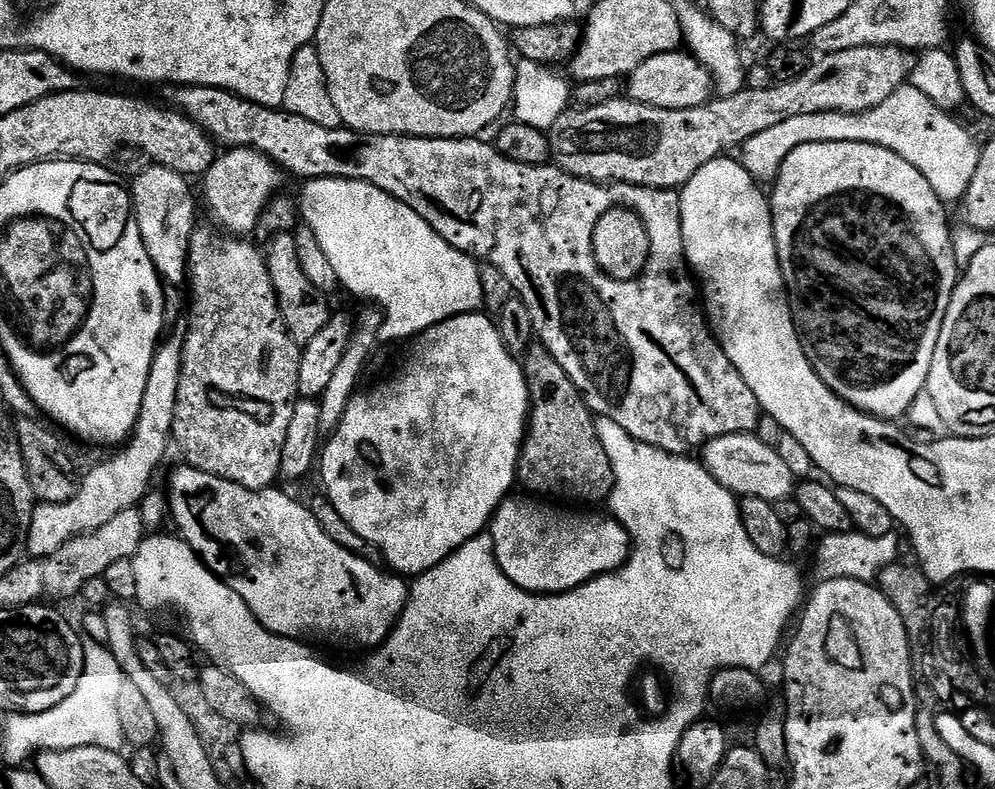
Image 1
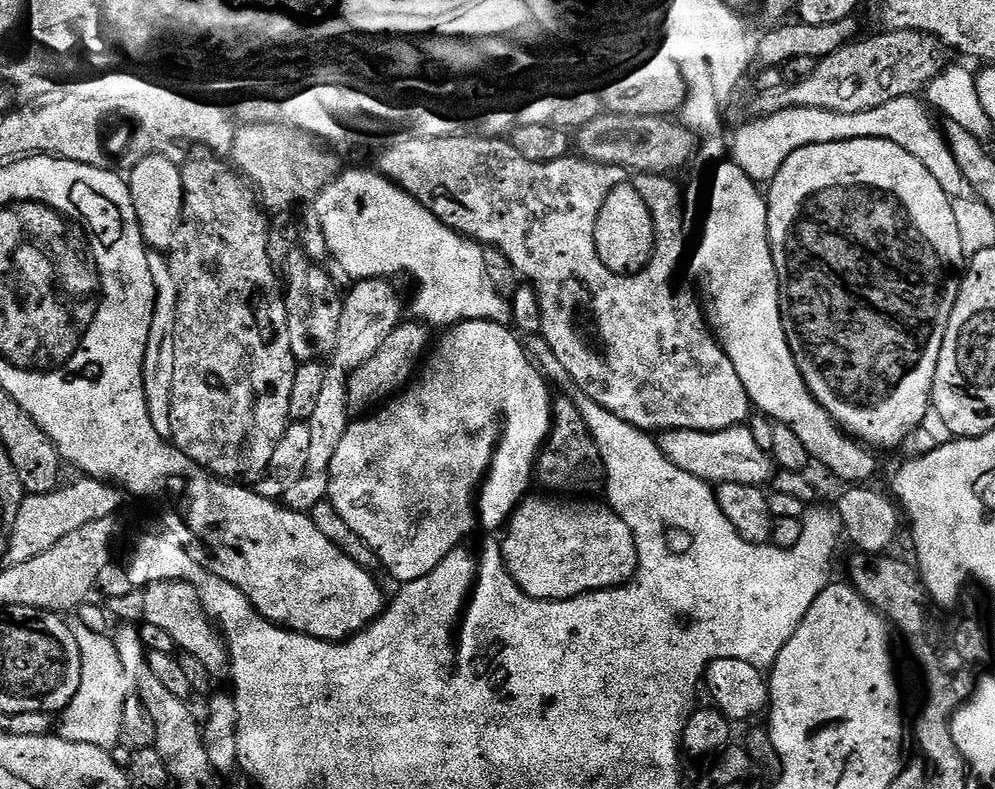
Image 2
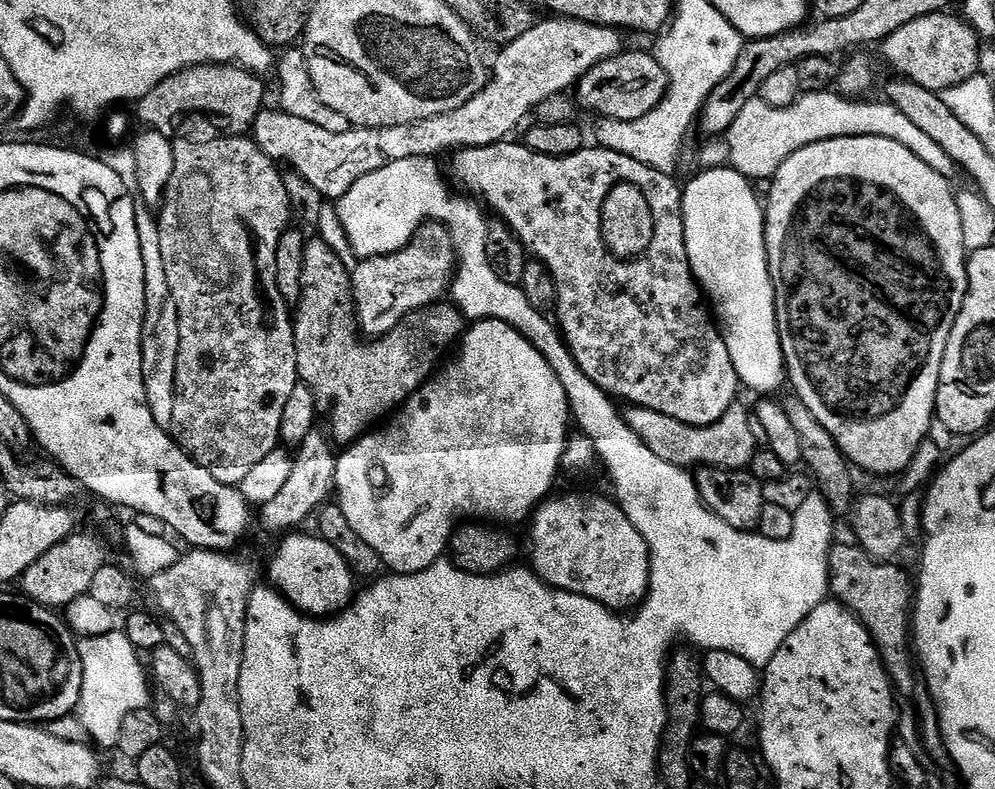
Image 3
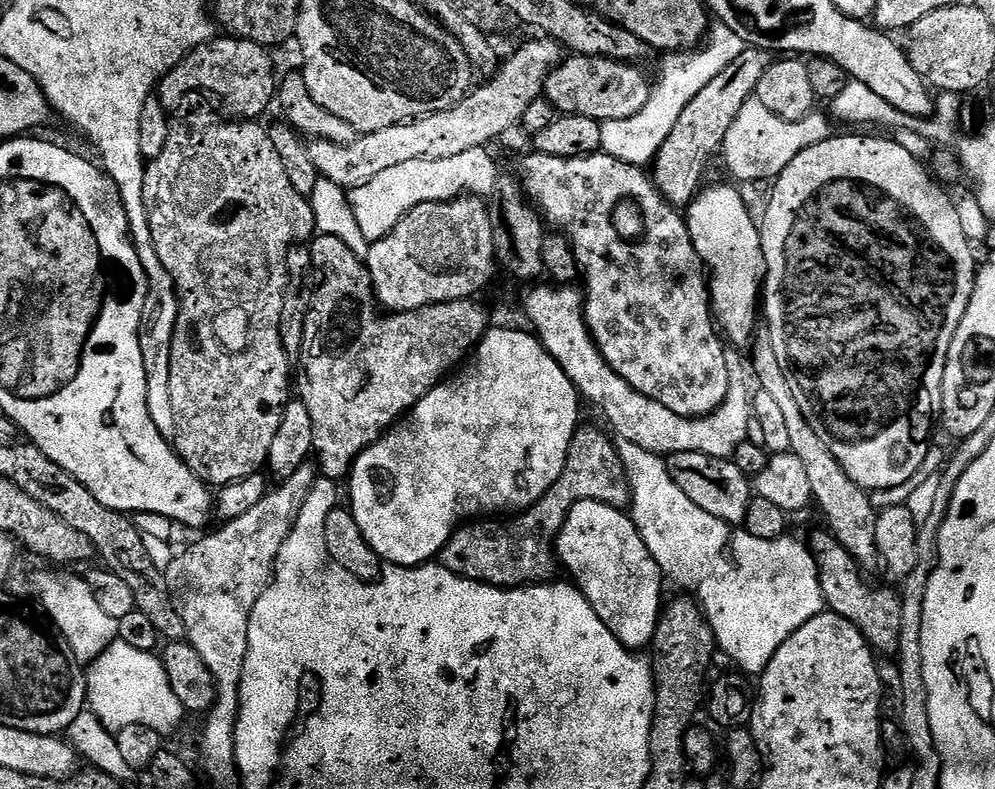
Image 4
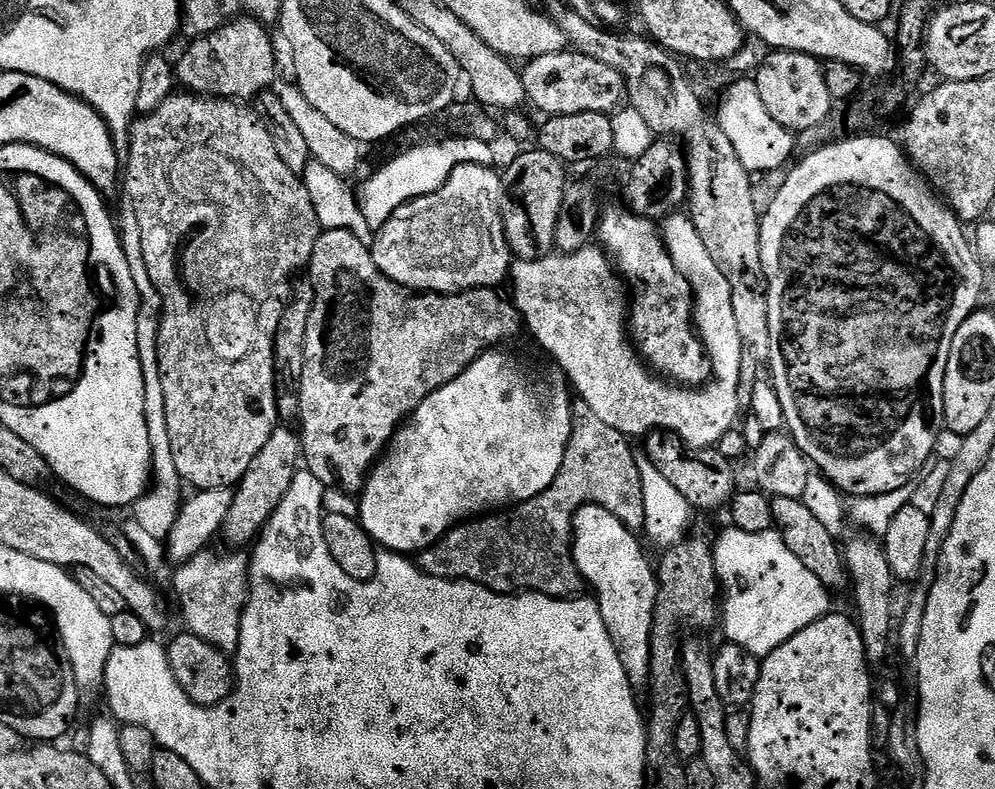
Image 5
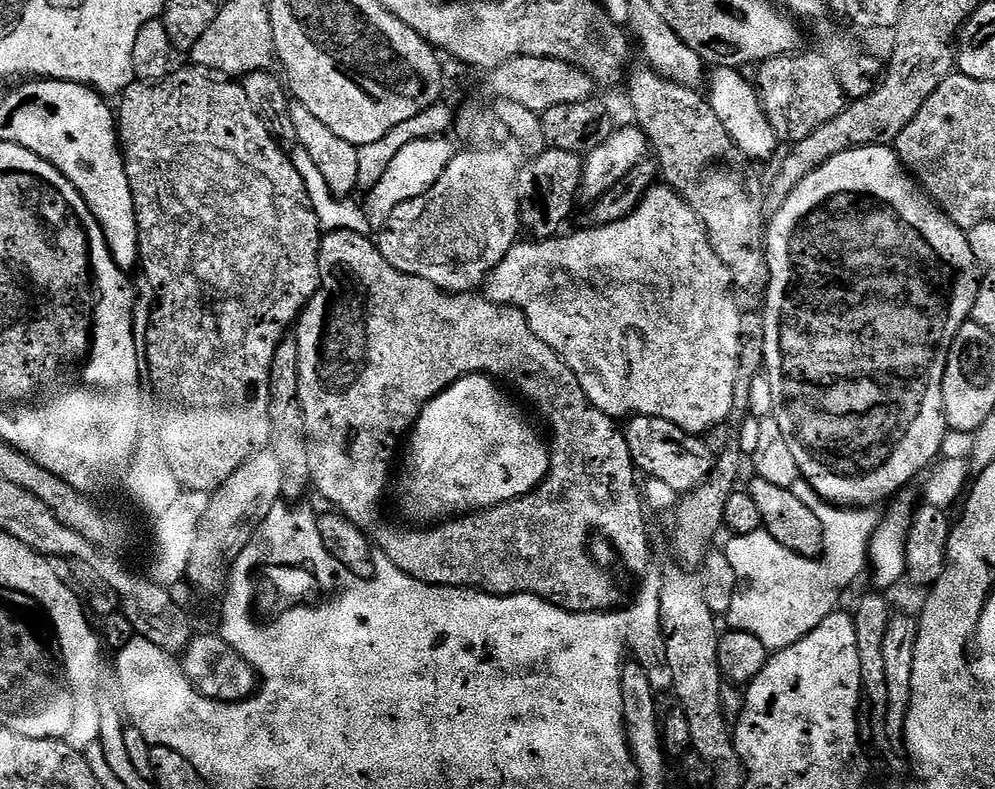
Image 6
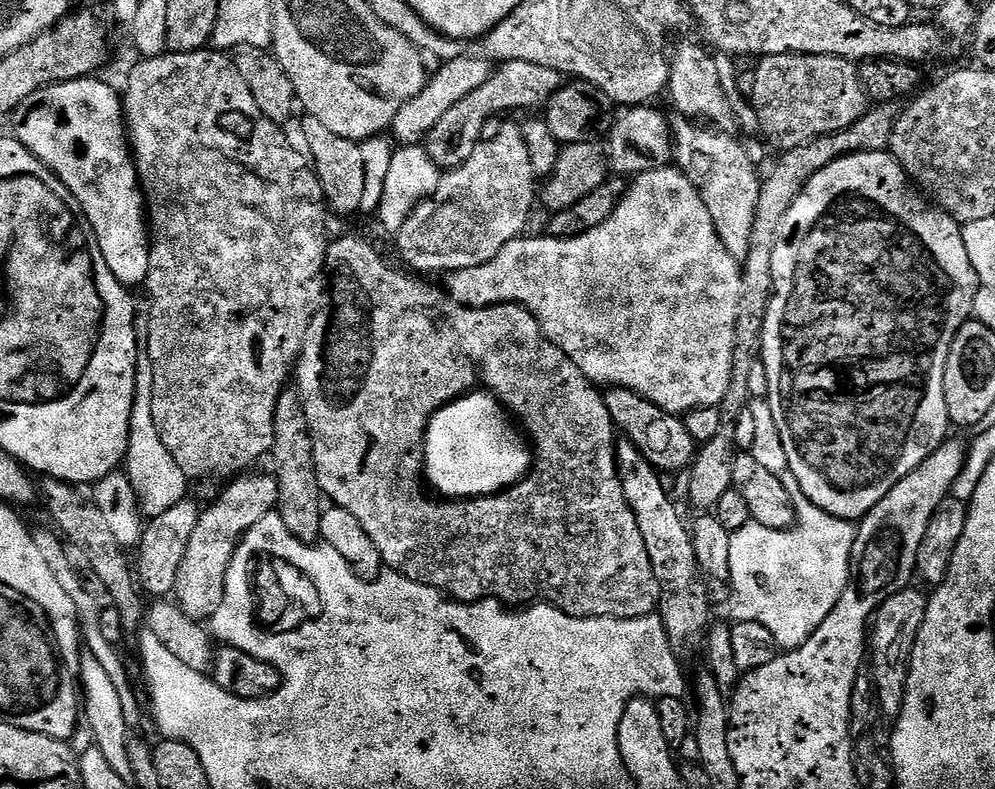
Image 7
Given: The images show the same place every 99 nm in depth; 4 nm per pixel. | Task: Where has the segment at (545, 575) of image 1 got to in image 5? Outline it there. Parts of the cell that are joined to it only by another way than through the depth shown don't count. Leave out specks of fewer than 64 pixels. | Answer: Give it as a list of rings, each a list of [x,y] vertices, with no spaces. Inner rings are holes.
[[[584,504],[576,512],[572,520],[572,560],[580,572],[585,585],[596,591],[594,607],[602,614],[602,622],[606,626],[606,634],[610,634],[612,649],[618,654],[618,662],[622,662],[622,670],[626,672],[628,685],[634,690],[647,689],[650,674],[650,646],[652,645],[652,623],[654,622],[654,606],[658,598],[658,572],[650,561],[644,557],[644,548],[640,540],[610,510],[602,510],[602,506]]]

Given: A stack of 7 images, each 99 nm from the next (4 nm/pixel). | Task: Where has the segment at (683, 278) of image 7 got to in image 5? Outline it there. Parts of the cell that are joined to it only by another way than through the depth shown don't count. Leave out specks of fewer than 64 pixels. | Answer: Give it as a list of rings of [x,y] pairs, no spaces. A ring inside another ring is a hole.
[[[669,214],[663,217],[662,239],[668,247],[674,266],[678,266],[678,270],[690,282],[694,297],[692,315],[696,333],[700,335],[704,352],[712,364],[708,383],[699,388],[673,386],[657,376],[637,356],[626,327],[626,285],[608,259],[607,252],[599,246],[589,246],[577,252],[549,254],[537,260],[516,260],[510,269],[510,296],[520,311],[520,319],[527,331],[529,328],[533,338],[556,359],[557,366],[568,375],[567,383],[574,392],[576,387],[579,399],[591,412],[598,414],[598,418],[602,418],[606,426],[614,426],[614,430],[629,438],[644,438],[649,432],[673,432],[688,448],[711,448],[719,442],[722,434],[737,427],[736,415],[741,415],[742,412],[738,406],[738,378],[746,349],[734,318],[730,282],[726,274],[722,274],[718,262],[710,258],[710,250],[706,250],[706,242],[702,242],[692,217],[687,214]]]

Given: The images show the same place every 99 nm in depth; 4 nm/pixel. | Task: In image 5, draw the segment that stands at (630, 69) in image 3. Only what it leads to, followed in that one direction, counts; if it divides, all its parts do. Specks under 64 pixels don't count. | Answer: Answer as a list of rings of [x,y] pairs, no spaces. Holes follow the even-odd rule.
[[[561,50],[554,54],[542,54],[527,61],[520,72],[527,103],[533,104],[545,117],[579,112],[615,113],[625,99],[624,79],[616,70],[610,70],[606,62],[586,58],[575,50]]]

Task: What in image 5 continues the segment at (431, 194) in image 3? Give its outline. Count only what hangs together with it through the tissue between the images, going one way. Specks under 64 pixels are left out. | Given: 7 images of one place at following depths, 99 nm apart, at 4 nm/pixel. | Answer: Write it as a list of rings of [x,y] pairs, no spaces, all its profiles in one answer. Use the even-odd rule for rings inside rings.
[[[473,134],[460,136],[457,140],[440,140],[437,144],[420,144],[400,152],[389,164],[384,164],[361,188],[355,189],[356,201],[366,218],[366,226],[374,230],[381,228],[394,214],[394,210],[414,198],[434,194],[450,178],[450,174],[463,164],[489,166],[492,161],[492,148],[487,139]]]

